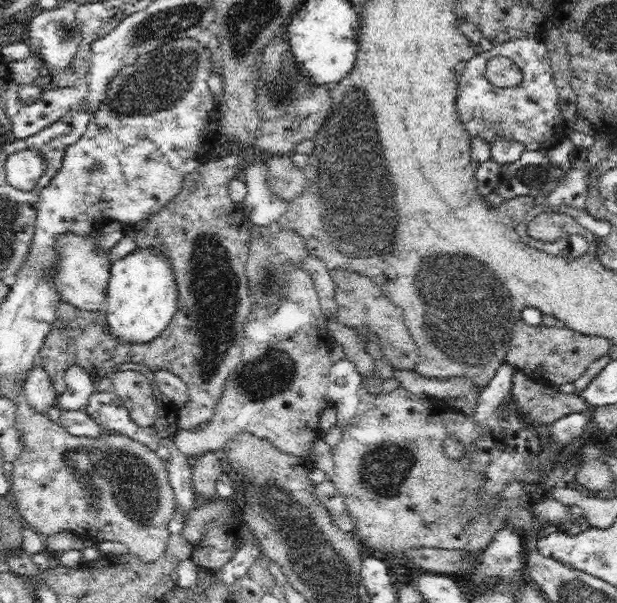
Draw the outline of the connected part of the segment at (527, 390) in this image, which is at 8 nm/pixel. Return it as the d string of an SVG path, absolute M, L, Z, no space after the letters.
M516 367L512 378L512 401L519 409L520 416L534 425L552 424L570 413L590 413L594 410L575 391L567 393L555 385L550 387L537 383Z

